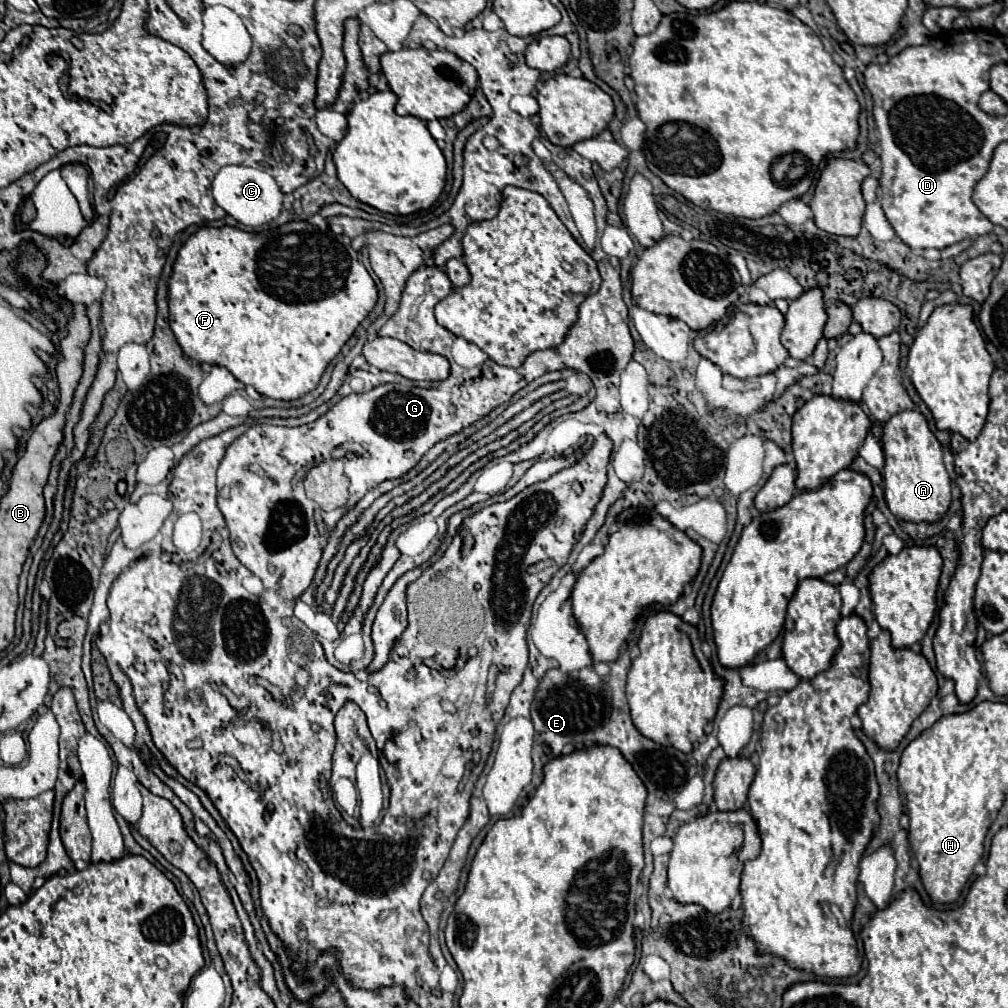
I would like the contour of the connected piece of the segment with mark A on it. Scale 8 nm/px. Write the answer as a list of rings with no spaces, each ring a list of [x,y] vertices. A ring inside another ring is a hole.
[[[916,410],[894,414],[882,430],[884,448],[884,500],[890,512],[910,522],[934,522],[950,506],[952,484],[942,462],[942,444],[928,428],[926,418]]]

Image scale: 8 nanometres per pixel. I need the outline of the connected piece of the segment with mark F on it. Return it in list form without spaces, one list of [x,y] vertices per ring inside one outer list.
[[[292,220],[276,230],[266,230],[266,232],[246,232],[234,226],[204,226],[200,228],[194,236],[190,236],[184,246],[178,252],[174,272],[170,278],[170,300],[168,300],[168,310],[170,310],[170,328],[182,348],[182,352],[196,360],[196,362],[210,362],[218,366],[226,366],[242,384],[252,384],[262,396],[278,398],[278,400],[296,400],[310,390],[316,388],[320,382],[320,376],[328,362],[342,350],[342,346],[348,342],[348,338],[354,334],[358,324],[372,312],[372,308],[378,302],[378,288],[372,280],[372,276],[366,272],[364,264],[360,262],[360,252],[352,248],[350,238],[346,234],[334,234],[332,230],[320,230],[312,226],[306,220]]]

